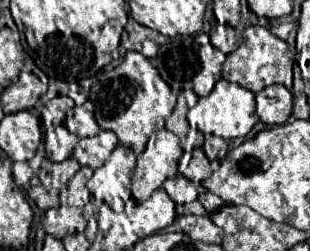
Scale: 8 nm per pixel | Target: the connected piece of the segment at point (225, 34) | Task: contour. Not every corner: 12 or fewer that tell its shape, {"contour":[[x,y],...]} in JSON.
{"contour":[[213,27],[211,45],[225,55],[239,47],[235,29]]}

